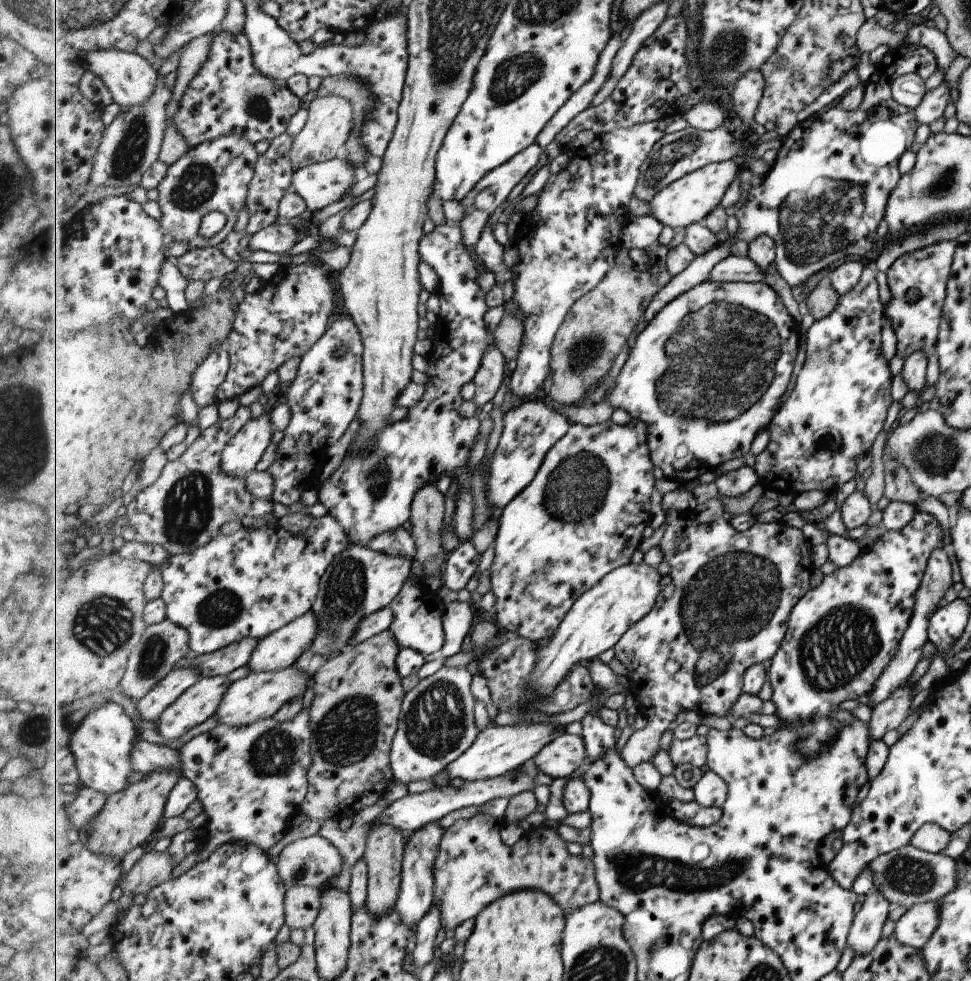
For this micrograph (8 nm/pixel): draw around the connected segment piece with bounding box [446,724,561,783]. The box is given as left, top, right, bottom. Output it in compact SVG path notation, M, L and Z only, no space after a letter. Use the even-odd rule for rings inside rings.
M518 724L513 726L488 725L480 732L476 743L458 760L455 760L446 769L449 781L455 778L465 782L483 781L499 778L513 773L519 766L532 764L541 750L554 742L561 735L557 734L553 724Z

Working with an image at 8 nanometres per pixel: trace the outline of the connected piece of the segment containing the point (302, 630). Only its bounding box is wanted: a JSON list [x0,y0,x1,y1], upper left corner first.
[247,612,317,673]

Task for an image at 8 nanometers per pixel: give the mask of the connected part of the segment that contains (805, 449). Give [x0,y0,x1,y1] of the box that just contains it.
[755,265,892,496]

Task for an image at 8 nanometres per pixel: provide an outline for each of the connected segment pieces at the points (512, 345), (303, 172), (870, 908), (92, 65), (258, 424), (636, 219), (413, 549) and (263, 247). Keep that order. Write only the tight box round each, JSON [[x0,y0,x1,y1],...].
[[496,310,524,361],[292,154,362,211],[848,891,889,956],[79,51,160,109],[221,412,275,479],[621,215,663,250],[369,528,418,561],[251,216,297,255]]

